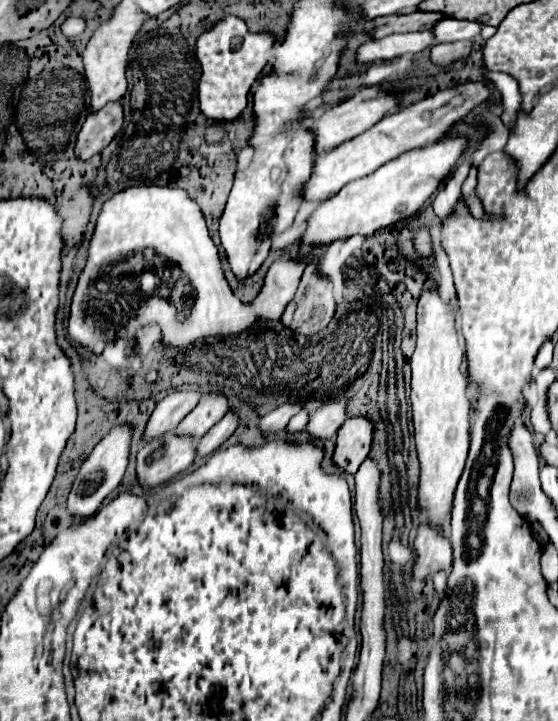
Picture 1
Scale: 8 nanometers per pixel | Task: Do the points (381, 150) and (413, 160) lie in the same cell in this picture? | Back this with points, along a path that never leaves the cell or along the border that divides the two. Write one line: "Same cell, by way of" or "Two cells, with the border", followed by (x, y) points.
Two cells, with the border (335, 195), (348, 183), (371, 175), (386, 163), (396, 159), (396, 157), (408, 151), (425, 147), (443, 138)

